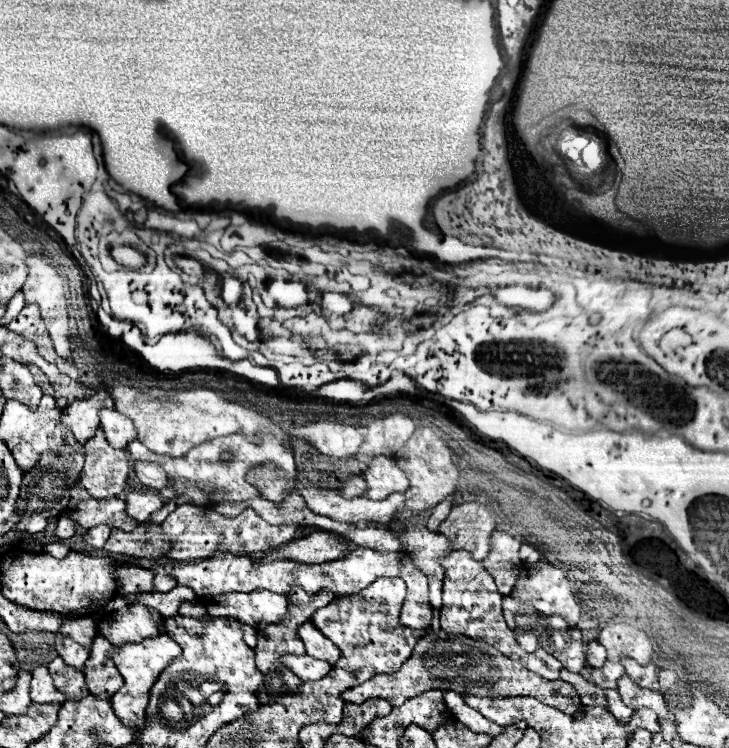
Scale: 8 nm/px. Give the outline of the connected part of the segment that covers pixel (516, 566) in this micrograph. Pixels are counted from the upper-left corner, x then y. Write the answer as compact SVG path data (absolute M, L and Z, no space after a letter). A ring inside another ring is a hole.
M494 532L490 540L490 554L482 560L482 566L494 578L500 594L510 594L514 588L522 562L518 556L522 542L506 532Z

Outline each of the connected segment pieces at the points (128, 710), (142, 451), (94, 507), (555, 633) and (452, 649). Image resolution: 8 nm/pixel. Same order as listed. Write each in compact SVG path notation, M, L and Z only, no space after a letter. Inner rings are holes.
M160 634L136 644L124 644L124 648L114 648L108 656L112 656L118 672L124 678L124 686L112 696L112 708L116 712L116 716L120 716L122 724L128 724L130 728L134 728L134 732L140 732L140 728L144 728L144 720L146 720L146 706L148 706L148 694L152 684L156 682L156 678L162 674L162 670L182 654L182 648L168 636L168 634Z
M230 434L224 438L214 438L210 442L204 442L196 448L192 448L186 456L180 456L180 458L154 454L152 450L148 450L138 440L128 444L128 452L134 460L152 460L152 462L160 462L164 466L166 474L172 478L172 484L158 492L164 500L170 500L172 496L188 494L196 506L206 506L206 508L210 508L218 502L242 502L242 500L258 496L258 490L246 482L246 472L258 464L274 462L276 466L286 470L290 480L294 480L294 476L296 476L296 464L294 464L292 452L288 448L284 448L276 436L270 436L270 434L264 436L260 444L248 442L242 434ZM226 450L232 454L230 462L220 460L220 454Z
M82 486L72 488L72 500L66 508L66 514L86 530L98 524L106 524L110 528L120 528L120 530L132 530L134 526L138 526L138 522L126 514L124 500L114 496L96 500Z
M550 616L546 622L550 632L544 638L544 648L562 662L570 672L582 672L586 666L586 640L580 628L568 628L560 616Z
M428 632L422 638L422 646L414 648L412 656L394 674L376 674L372 680L348 688L342 692L344 702L362 704L370 698L388 700L392 706L404 704L404 700L418 696L426 690L452 690L456 694L488 696L488 698L510 698L510 696L532 696L542 704L554 706L564 714L574 714L580 708L580 698L576 690L562 680L544 680L538 674L526 670L520 662L514 662L500 654L494 646L466 636L448 636L446 632Z

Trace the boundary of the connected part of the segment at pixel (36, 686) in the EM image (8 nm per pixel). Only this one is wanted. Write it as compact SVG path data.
M46 666L34 668L32 670L32 684L30 684L30 698L32 702L38 704L48 704L48 702L64 702L66 698L62 696L62 692L58 692L52 684L52 676L48 674Z

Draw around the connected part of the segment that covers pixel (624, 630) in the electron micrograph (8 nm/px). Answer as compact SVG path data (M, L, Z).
M628 624L606 626L600 632L598 642L608 650L608 660L614 662L618 662L622 656L630 656L638 664L648 664L654 654L654 646L646 636L646 632L636 630Z

